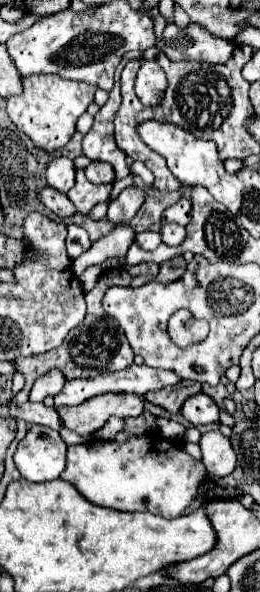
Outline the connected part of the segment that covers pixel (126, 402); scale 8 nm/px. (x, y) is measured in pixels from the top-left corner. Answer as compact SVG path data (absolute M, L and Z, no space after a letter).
M99 394L77 406L57 408L65 428L79 432L81 436L89 436L97 432L109 416L139 416L143 414L145 396L137 394Z

